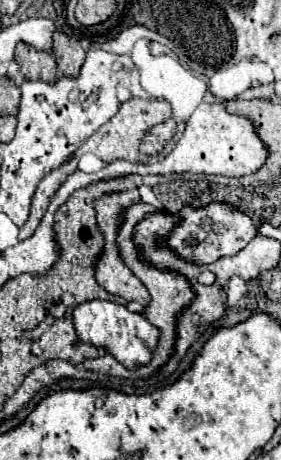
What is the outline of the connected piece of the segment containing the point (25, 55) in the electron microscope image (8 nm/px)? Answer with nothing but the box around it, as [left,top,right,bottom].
[16,42,58,84]

